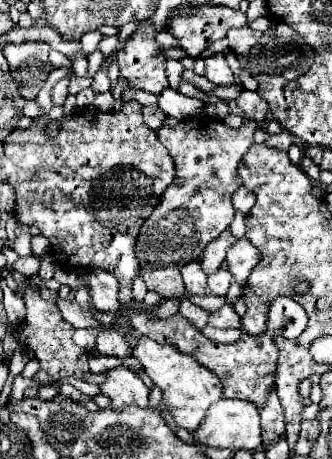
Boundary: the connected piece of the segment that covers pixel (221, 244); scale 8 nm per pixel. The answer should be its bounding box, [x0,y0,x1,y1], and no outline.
[202,229,236,273]

